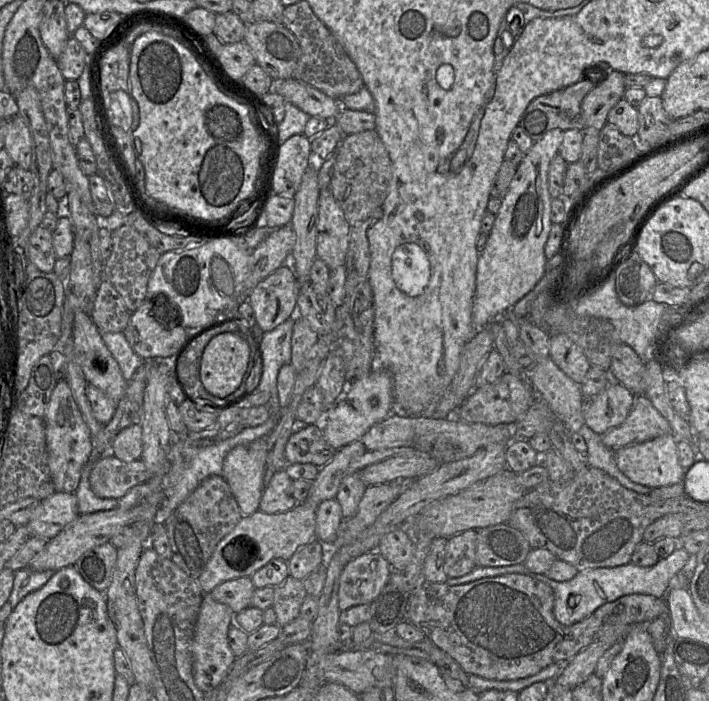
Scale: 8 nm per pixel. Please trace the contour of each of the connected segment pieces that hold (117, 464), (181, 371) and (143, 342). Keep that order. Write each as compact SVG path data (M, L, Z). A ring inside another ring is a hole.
M113 454L100 455L89 476L91 490L99 498L120 499L131 488L151 478L141 459L124 462Z
M230 322L207 331L194 340L181 355L178 361L178 374L190 395L201 395L214 403L223 403L226 400L211 395L204 389L200 381L199 369L202 354L209 341L214 336L219 335L222 331L232 328L233 324L233 322Z
M145 299L130 315L123 334L132 350L143 360L172 357L186 338L188 330L181 324L172 329L162 327L151 316L154 302L161 299Z

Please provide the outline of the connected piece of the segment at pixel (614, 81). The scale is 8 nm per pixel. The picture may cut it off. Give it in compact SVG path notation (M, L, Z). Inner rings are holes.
M613 70L582 100L581 109L586 127L601 130L607 123L608 112L623 98L626 86L625 74Z

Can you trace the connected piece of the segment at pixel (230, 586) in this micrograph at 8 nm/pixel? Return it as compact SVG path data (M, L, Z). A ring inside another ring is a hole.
M250 577L232 579L216 586L209 594L222 604L227 605L234 614L250 607L255 587Z

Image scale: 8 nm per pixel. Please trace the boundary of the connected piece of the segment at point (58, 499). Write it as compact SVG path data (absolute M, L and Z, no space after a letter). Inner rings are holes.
M55 492L40 501L26 526L31 537L50 540L79 515L74 493Z

